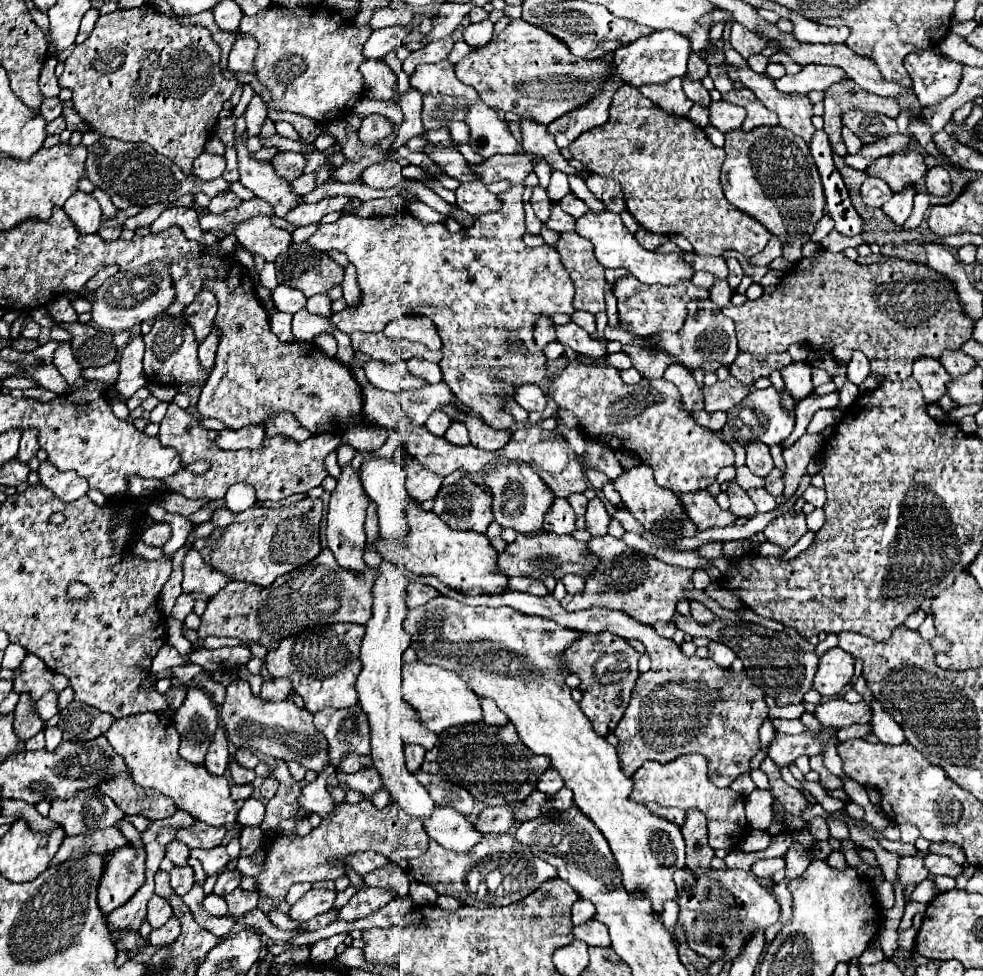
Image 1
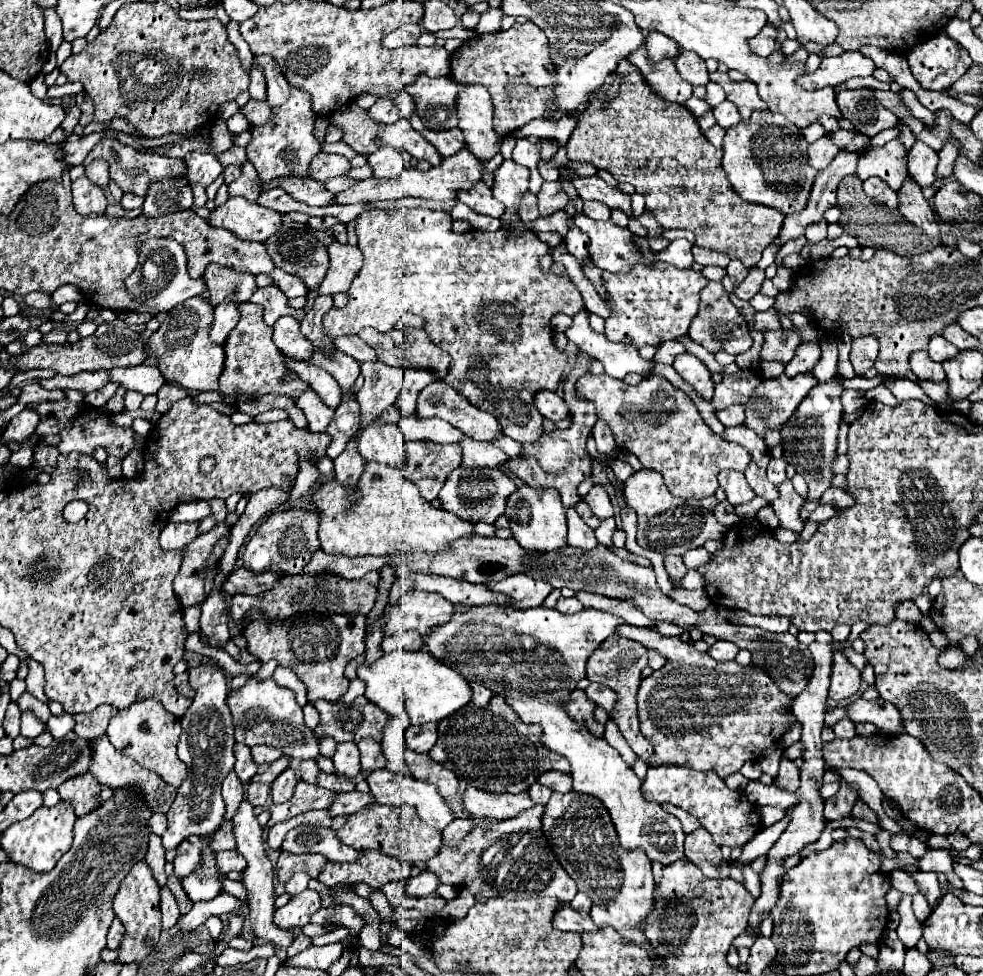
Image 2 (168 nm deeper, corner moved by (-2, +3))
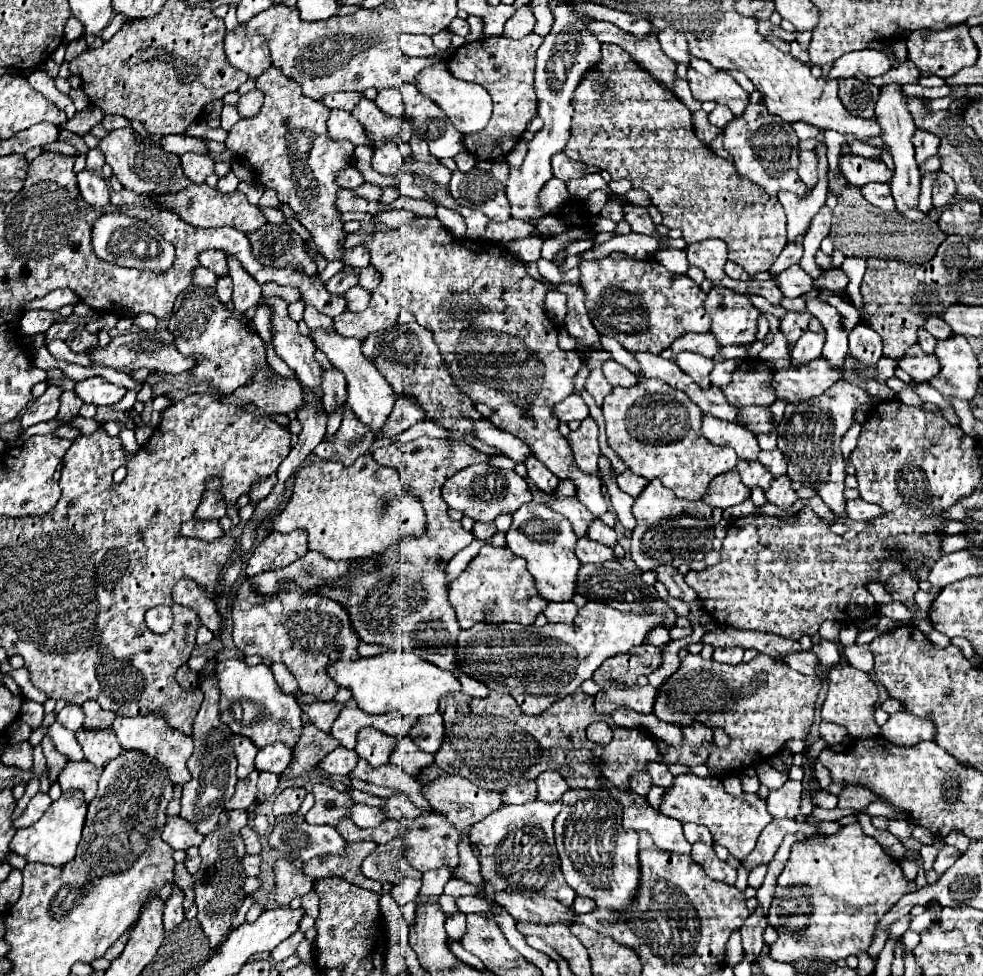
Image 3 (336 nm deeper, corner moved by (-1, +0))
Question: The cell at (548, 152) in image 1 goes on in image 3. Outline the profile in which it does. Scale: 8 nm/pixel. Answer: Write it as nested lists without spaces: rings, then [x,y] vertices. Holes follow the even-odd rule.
[[[626,204],[624,220],[632,226],[632,232],[654,236],[654,222],[652,222],[646,208],[634,208],[632,204]]]

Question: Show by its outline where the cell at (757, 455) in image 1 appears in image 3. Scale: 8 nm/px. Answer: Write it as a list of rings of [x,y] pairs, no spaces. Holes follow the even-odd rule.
[[[704,414],[702,432],[712,444],[724,444],[724,446],[734,448],[742,460],[758,460],[760,446],[758,446],[756,436],[750,430],[734,422],[714,418],[712,414]]]

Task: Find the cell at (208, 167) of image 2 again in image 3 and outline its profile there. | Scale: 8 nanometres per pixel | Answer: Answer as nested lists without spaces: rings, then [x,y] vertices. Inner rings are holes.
[[[188,152],[184,156],[180,156],[182,160],[182,170],[184,174],[194,182],[194,184],[202,184],[210,174],[214,174],[214,160],[208,154],[194,154]]]

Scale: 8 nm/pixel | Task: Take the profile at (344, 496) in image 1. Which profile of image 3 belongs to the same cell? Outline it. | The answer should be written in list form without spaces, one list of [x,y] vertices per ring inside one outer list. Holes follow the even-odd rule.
[[[346,408],[340,430],[330,442],[318,444],[318,448],[314,448],[314,454],[322,460],[334,460],[350,466],[356,458],[366,454],[372,444],[374,434],[364,424],[360,424],[360,420]]]

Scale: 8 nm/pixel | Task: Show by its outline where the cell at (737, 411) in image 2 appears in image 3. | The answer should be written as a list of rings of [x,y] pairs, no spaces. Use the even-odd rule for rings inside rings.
[[[750,406],[750,408],[742,408],[738,414],[738,424],[746,426],[750,432],[754,434],[766,434],[772,432],[772,414],[768,408],[760,408],[760,406]]]

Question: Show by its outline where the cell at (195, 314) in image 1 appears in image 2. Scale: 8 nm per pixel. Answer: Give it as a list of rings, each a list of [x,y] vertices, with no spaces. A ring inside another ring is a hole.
[[[219,263],[207,265],[203,277],[207,281],[213,307],[227,301],[227,299],[245,303],[245,301],[249,301],[249,297],[257,289],[255,275],[235,271],[235,269],[229,269],[225,265],[219,265]]]

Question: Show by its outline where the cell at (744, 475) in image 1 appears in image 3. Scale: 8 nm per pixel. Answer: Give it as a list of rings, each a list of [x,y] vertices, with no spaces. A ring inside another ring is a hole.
[[[638,380],[636,386],[614,388],[604,398],[602,410],[608,446],[632,472],[646,480],[660,478],[682,500],[702,500],[718,474],[736,468],[738,456],[732,448],[714,446],[702,436],[702,410],[662,380]]]

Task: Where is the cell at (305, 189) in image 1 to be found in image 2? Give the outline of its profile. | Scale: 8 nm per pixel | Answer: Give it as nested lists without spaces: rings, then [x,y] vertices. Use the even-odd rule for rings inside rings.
[[[335,177],[331,181],[327,181],[327,189],[331,189],[331,193],[341,193],[341,191],[347,191],[349,187],[353,187],[357,183],[357,179],[351,179],[351,177]]]

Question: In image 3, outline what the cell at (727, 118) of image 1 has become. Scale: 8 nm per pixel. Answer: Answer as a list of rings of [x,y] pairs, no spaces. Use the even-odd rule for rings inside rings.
[[[716,106],[712,112],[710,112],[710,122],[718,128],[726,128],[726,124],[730,122],[730,118],[734,118],[734,114],[726,108],[726,106]]]

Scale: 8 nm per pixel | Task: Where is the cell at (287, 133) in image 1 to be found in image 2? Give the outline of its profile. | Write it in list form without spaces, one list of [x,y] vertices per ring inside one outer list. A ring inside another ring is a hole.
[[[351,103],[351,105],[347,105],[345,109],[335,111],[333,117],[331,117],[331,121],[345,131],[343,141],[345,141],[347,145],[351,145],[351,147],[353,147],[357,153],[361,153],[361,155],[371,155],[371,153],[375,153],[377,149],[389,145],[389,147],[393,147],[393,149],[401,149],[401,147],[403,147],[403,149],[407,149],[415,159],[425,159],[425,161],[429,161],[431,165],[439,165],[439,163],[443,161],[443,157],[439,155],[439,151],[437,151],[431,143],[427,143],[427,141],[411,127],[411,123],[409,123],[407,119],[399,119],[397,123],[383,125],[383,123],[373,121],[373,119],[369,117],[369,113],[367,113],[365,109],[361,109],[357,103]]]

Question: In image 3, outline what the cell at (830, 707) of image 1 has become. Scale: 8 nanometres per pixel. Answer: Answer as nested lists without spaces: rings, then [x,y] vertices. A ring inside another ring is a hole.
[[[894,712],[886,724],[880,726],[880,736],[898,746],[912,746],[922,740],[934,740],[934,734],[936,730],[930,720],[912,716],[908,712]]]

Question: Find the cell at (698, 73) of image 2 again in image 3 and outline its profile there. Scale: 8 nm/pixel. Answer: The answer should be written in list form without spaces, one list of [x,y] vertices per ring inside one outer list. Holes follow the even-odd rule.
[[[668,28],[668,30],[658,32],[658,40],[660,40],[666,56],[670,56],[676,64],[690,66],[690,50],[688,50],[688,44],[686,44],[686,36],[682,32]]]

